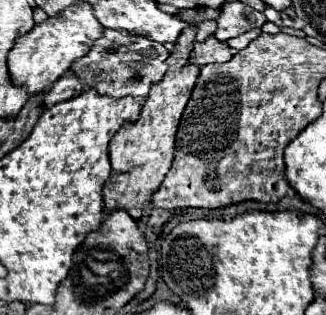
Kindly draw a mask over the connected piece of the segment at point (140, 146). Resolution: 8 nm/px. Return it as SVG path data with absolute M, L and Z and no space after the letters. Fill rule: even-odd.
M189 25L181 31L175 49L167 57L167 73L161 81L153 83L149 95L143 101L139 119L133 123L123 123L121 131L117 131L109 143L109 159L111 159L111 177L103 187L103 201L107 211L125 209L131 217L139 219L143 203L151 199L151 193L159 189L161 179L171 167L175 155L175 133L177 123L181 119L183 107L191 95L191 89L199 77L199 69L195 65L187 65L189 51L195 41L195 25Z

